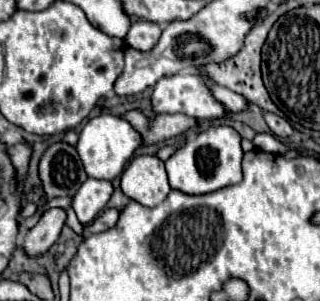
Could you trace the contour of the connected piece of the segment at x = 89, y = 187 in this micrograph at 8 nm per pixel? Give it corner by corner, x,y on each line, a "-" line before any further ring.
86,179
80,187
80,191
74,195
72,207
78,215
78,221
82,225
92,223
96,215
106,207
106,203
112,197
112,183
110,181
98,181
98,179

